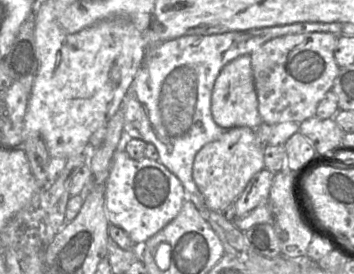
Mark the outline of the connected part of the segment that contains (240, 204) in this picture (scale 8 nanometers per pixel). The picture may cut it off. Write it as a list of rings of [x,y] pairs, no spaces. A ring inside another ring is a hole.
[[[263,168],[247,184],[235,200],[236,217],[243,217],[260,204],[268,202],[269,192],[275,173]]]

